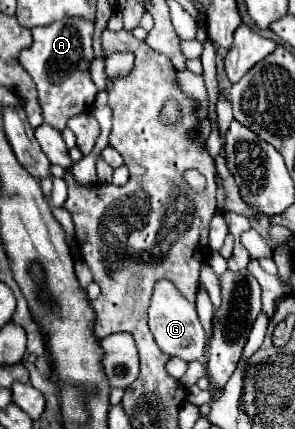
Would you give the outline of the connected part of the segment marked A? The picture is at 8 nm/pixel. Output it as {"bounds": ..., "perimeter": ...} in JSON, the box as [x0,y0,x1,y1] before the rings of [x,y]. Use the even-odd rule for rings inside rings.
{"bounds":[19,17,97,131],"perimeter":[[[67,17],[45,27],[33,27],[31,31],[33,45],[21,53],[19,61],[37,85],[45,123],[61,131],[73,115],[89,111],[97,95],[97,87],[89,75],[89,63],[93,59],[93,21],[83,17]]]}

